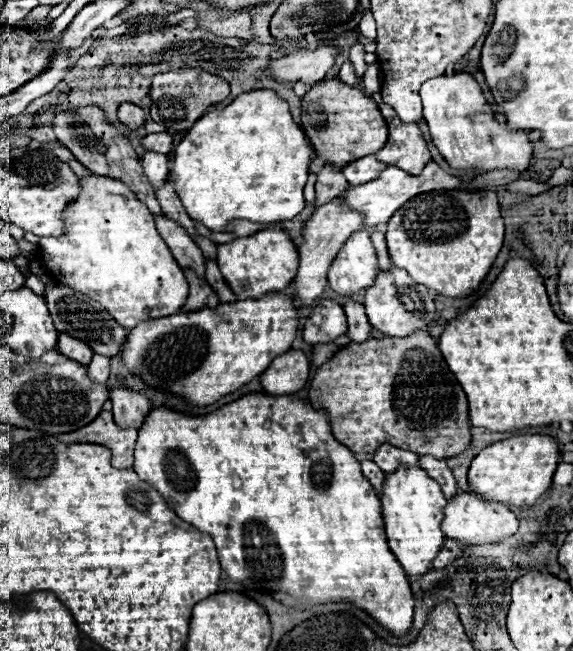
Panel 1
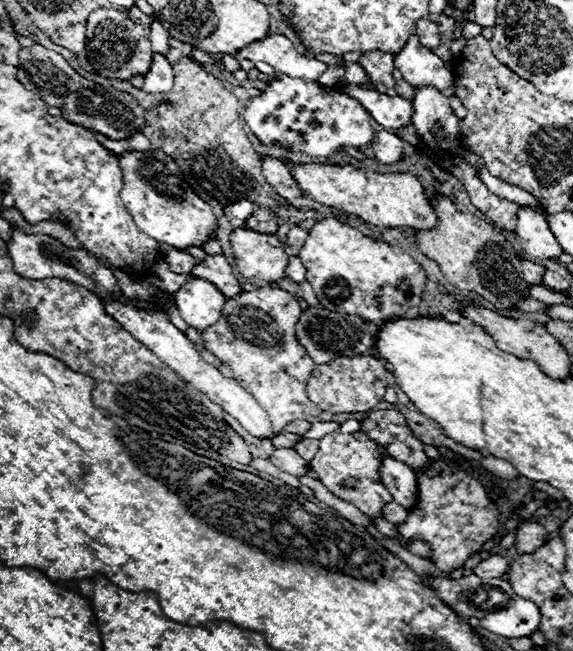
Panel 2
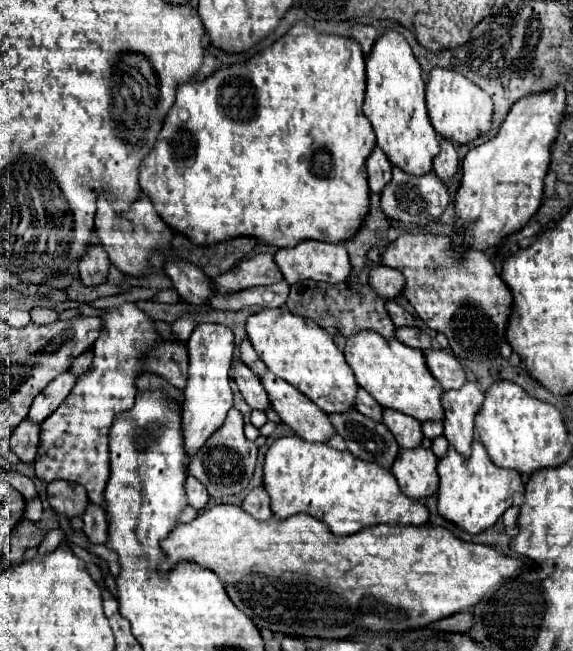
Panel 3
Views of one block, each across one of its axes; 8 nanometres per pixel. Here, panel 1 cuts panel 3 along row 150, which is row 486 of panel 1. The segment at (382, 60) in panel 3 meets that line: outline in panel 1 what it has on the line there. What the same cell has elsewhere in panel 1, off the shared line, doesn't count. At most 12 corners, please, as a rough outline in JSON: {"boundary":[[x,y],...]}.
{"boundary":[[422,468],[386,476],[390,550],[410,580],[444,544],[446,498]]}

